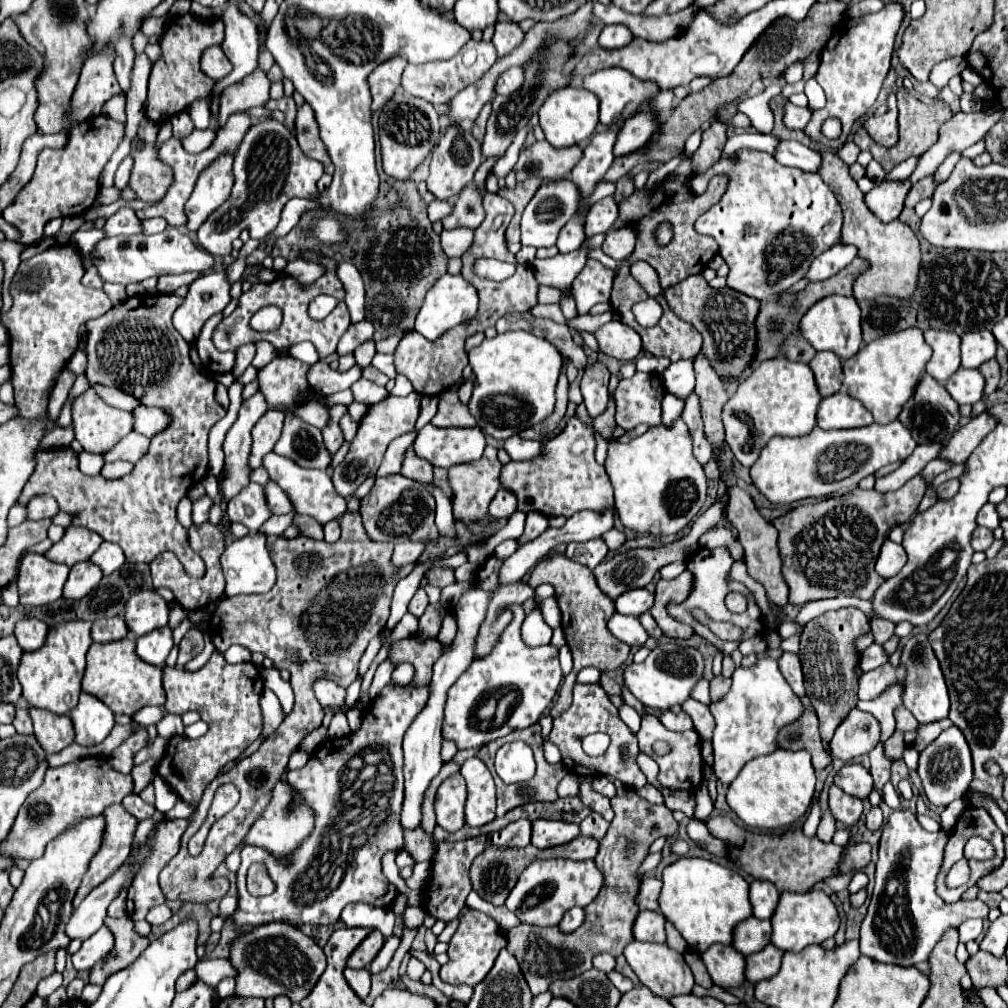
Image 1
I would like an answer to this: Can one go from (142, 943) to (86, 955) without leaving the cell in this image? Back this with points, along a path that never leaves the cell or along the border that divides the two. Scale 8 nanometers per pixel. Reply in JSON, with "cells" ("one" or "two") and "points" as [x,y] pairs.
{"cells":"two","points":[[90,970],[105,958],[108,951],[112,950],[114,944],[113,933],[110,933],[110,930],[106,929],[104,925]]}

